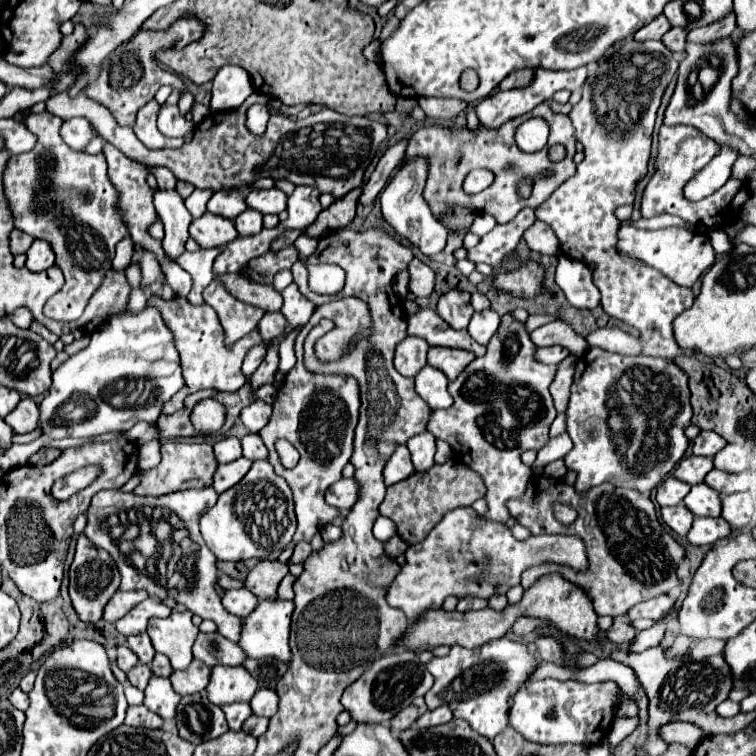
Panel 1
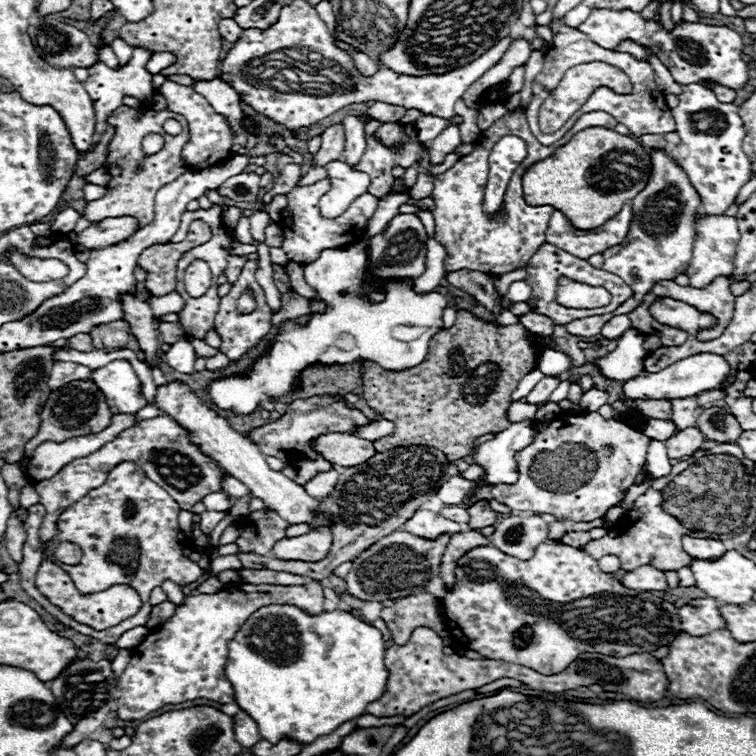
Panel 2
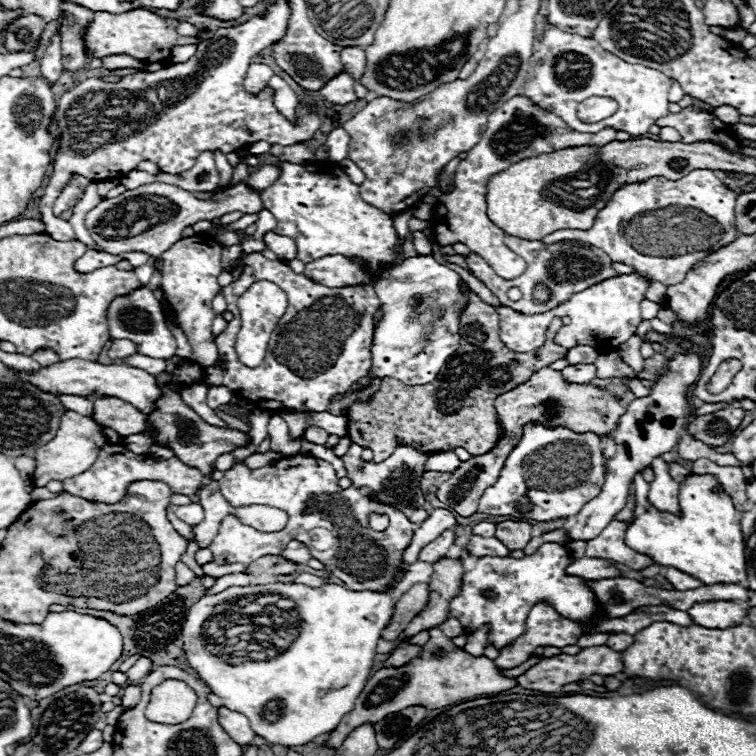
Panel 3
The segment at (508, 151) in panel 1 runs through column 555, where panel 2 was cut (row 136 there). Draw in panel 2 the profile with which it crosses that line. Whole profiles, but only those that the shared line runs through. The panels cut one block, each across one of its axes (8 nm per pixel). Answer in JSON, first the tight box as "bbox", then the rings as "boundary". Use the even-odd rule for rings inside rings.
{"bbox":[84,106,192,230],"boundary":[[[118,106],[116,110],[110,112],[110,116],[106,118],[108,126],[114,126],[114,138],[108,144],[108,156],[106,156],[106,172],[110,174],[110,182],[106,184],[106,194],[100,200],[88,202],[86,210],[84,210],[84,218],[88,222],[102,222],[104,218],[114,218],[114,216],[132,216],[138,220],[138,230],[148,226],[154,220],[154,196],[156,192],[176,180],[176,176],[190,172],[192,168],[182,160],[182,148],[184,144],[190,140],[190,130],[188,130],[188,122],[184,116],[168,112],[166,110],[152,110],[152,108],[144,108],[142,114],[138,114],[136,108],[132,106]],[[168,118],[176,118],[178,122],[182,122],[184,130],[178,136],[170,136],[164,132],[162,124]],[[148,134],[160,134],[166,144],[160,152],[156,152],[154,156],[144,156],[142,152],[142,138]],[[142,164],[144,170],[136,170],[136,166]]]}

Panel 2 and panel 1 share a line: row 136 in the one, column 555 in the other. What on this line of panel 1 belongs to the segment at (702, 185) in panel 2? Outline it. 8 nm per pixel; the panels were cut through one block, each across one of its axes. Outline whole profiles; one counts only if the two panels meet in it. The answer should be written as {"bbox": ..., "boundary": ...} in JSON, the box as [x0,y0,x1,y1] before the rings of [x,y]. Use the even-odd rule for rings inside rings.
{"bbox":[510,678,618,744],"boundary":[[[552,678],[536,682],[536,686],[520,688],[510,710],[510,726],[526,740],[536,744],[586,744],[602,742],[612,726],[612,702],[616,702],[618,686],[614,682],[558,682]]]}

